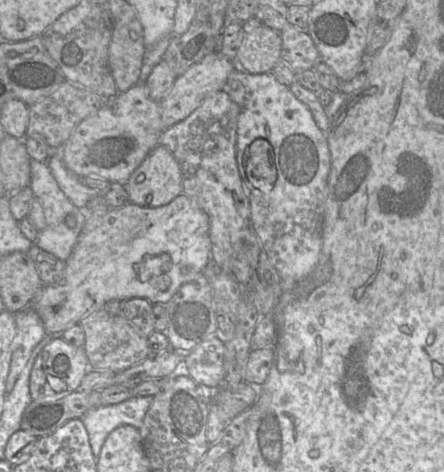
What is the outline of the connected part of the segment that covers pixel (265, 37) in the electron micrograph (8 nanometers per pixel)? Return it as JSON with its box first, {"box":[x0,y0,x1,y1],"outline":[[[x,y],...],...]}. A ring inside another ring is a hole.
{"box":[237,17,281,74],"outline":[[[257,17],[243,23],[244,36],[237,49],[241,70],[250,74],[272,72],[281,59],[280,32],[266,26]]]}

